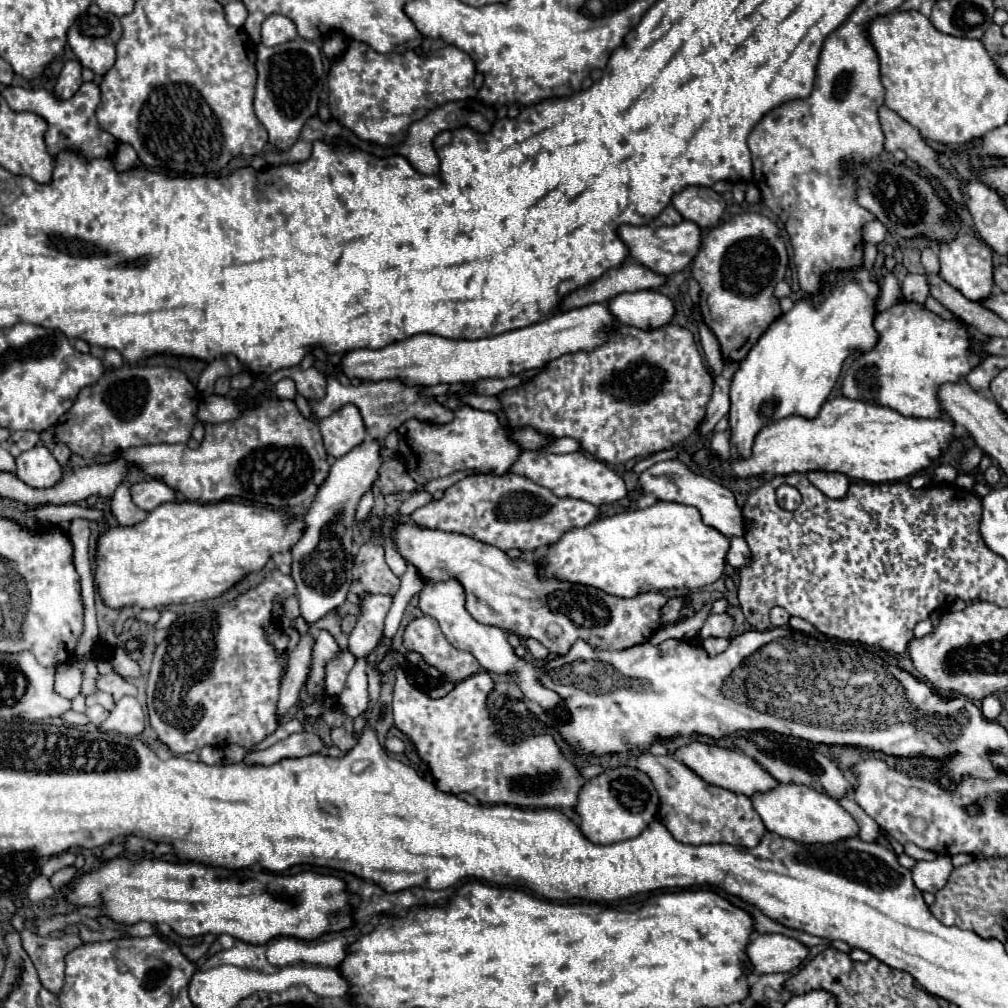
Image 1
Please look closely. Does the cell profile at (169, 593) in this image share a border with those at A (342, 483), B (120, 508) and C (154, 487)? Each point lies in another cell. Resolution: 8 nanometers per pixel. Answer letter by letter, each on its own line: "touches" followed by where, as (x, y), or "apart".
A: touches (301, 533)
B: touches (132, 525)
C: touches (161, 504)

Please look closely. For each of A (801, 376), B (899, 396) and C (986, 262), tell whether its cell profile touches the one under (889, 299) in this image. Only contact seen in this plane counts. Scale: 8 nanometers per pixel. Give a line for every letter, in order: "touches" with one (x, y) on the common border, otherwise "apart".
A: touches (878, 298)
B: touches (891, 306)
C: apart

